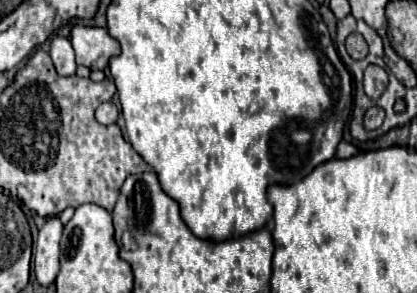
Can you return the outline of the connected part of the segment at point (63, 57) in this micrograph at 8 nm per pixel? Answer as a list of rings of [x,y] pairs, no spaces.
[[[53,36],[51,40],[51,60],[57,68],[57,72],[61,76],[73,76],[75,74],[75,52],[73,52],[73,46],[67,38],[63,36]]]

